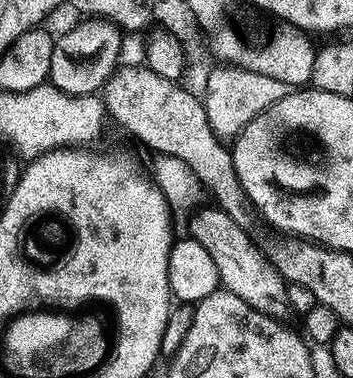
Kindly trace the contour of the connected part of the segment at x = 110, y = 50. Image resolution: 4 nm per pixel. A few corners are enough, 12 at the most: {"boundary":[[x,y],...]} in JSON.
{"boundary":[[82,17],[56,35],[49,82],[65,94],[104,91],[122,31]]}

